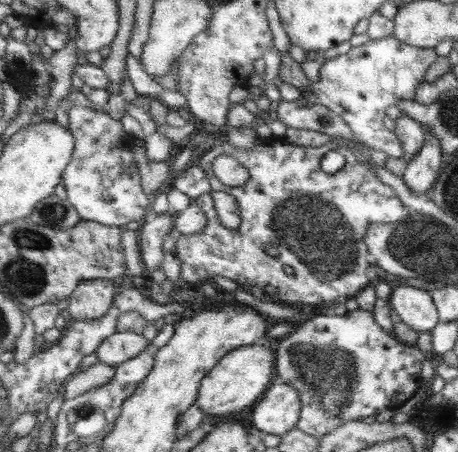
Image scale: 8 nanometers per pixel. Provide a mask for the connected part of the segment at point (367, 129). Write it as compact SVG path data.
M390 34L356 47L350 46L347 53L326 58L320 66L318 82L310 82L308 90L301 95L308 103L323 105L341 117L355 139L365 147L400 159L404 157L400 142L393 130L384 128L382 118L387 107L400 100L413 99L414 92L436 57L434 48L412 47Z

